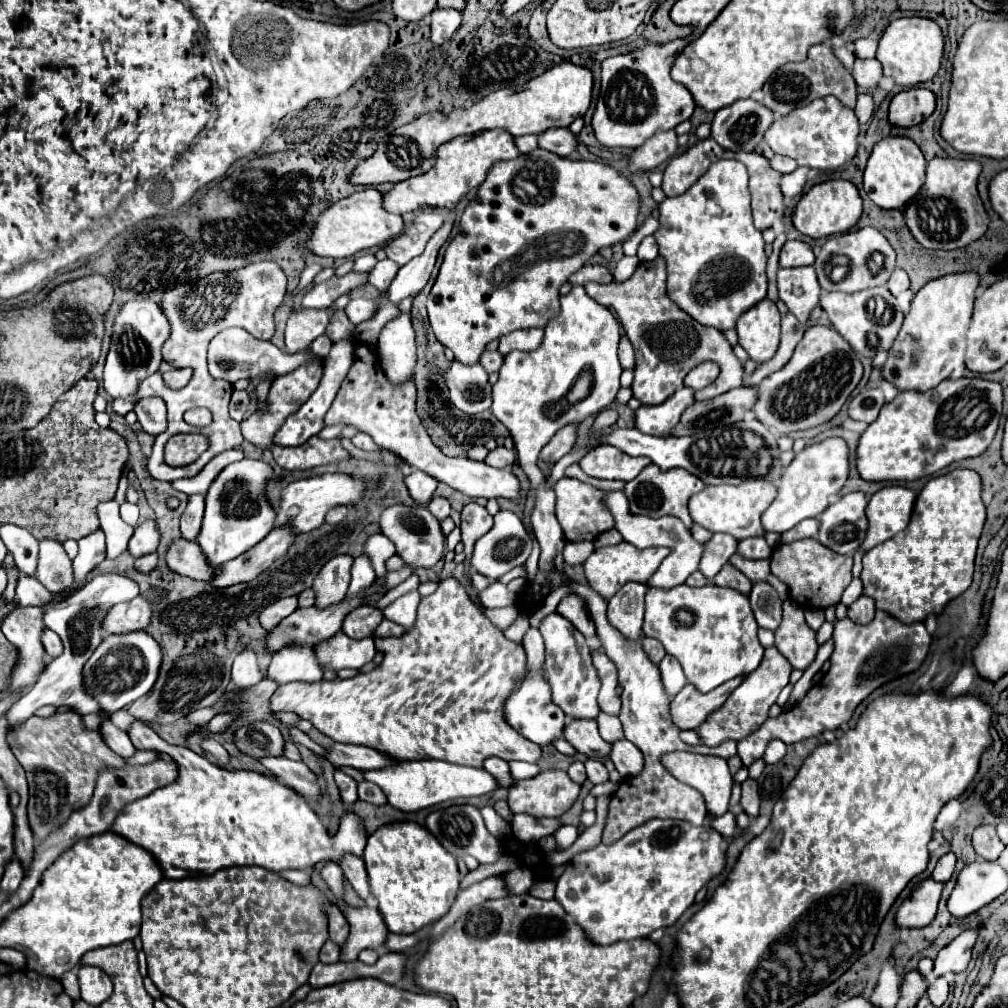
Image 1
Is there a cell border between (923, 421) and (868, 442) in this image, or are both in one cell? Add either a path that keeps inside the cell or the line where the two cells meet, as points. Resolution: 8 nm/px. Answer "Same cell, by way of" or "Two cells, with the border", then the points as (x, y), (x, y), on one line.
Same cell, by way of (911, 434)

